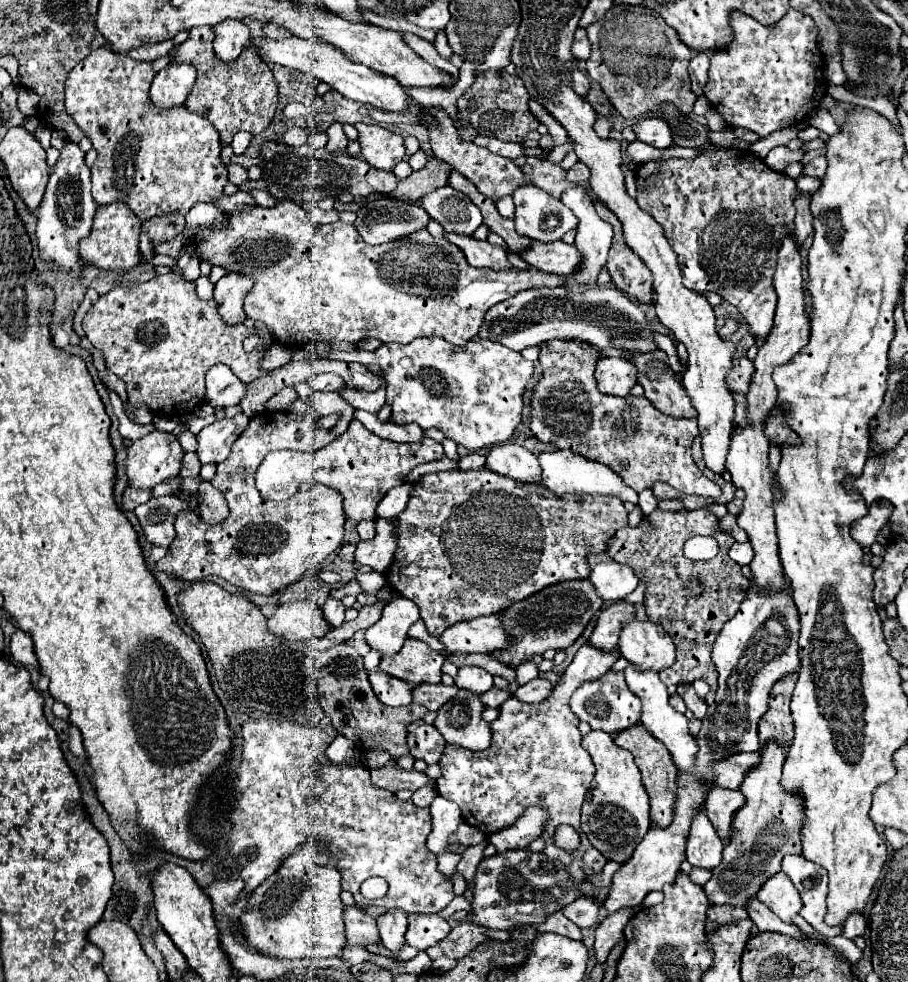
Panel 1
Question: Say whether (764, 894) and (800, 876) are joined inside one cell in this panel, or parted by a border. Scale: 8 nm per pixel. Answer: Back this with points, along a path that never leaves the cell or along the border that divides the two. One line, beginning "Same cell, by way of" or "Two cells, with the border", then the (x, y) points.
Two cells, with the border (782, 871), (799, 891), (803, 901), (803, 909), (800, 914)

